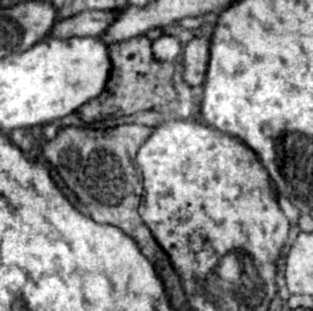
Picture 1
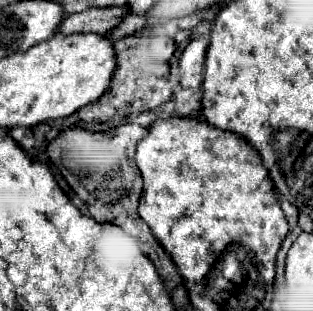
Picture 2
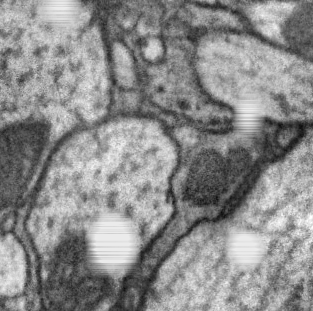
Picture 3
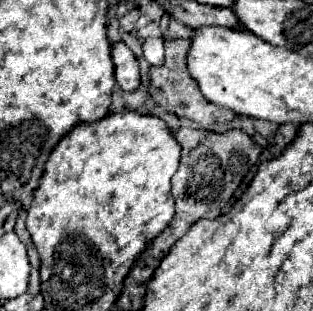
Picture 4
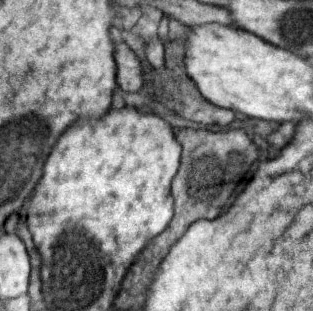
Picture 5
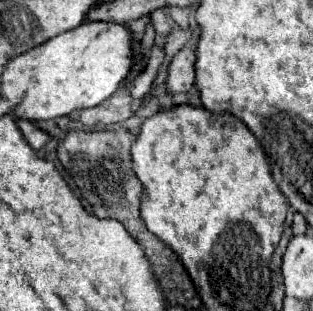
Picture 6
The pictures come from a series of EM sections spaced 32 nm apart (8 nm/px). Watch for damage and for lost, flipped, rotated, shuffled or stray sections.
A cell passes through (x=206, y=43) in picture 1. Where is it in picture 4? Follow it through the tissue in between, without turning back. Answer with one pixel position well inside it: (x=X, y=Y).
(x=125, y=70)

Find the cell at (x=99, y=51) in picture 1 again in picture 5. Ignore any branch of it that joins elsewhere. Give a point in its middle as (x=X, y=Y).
(x=233, y=70)

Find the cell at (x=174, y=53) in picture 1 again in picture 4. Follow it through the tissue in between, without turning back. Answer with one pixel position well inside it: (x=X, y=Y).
(x=153, y=50)

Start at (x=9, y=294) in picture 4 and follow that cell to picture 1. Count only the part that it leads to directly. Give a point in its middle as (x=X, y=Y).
(x=311, y=270)

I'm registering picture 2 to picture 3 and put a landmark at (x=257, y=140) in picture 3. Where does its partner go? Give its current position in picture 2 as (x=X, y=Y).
(x=55, y=140)

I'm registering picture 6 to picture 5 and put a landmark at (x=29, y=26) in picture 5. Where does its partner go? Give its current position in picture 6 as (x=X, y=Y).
(x=283, y=26)

